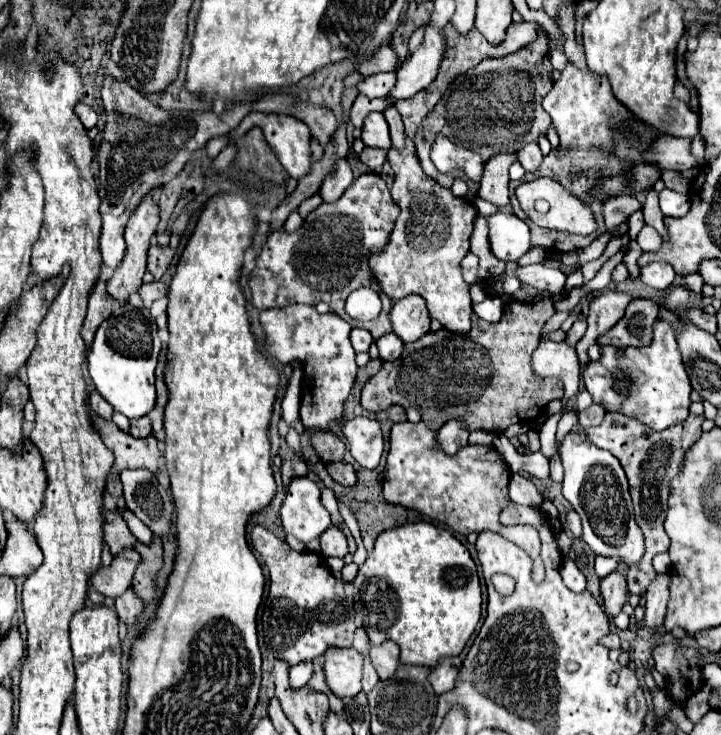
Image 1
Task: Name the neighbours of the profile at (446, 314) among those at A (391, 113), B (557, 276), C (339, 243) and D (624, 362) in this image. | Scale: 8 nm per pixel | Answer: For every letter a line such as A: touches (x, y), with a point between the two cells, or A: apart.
A: touches (398, 148)
B: apart
C: touches (387, 241)
D: apart

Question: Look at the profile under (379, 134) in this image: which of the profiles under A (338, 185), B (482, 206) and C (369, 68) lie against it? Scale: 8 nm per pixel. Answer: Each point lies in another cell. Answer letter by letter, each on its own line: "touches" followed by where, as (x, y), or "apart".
A: apart
B: apart
C: apart

